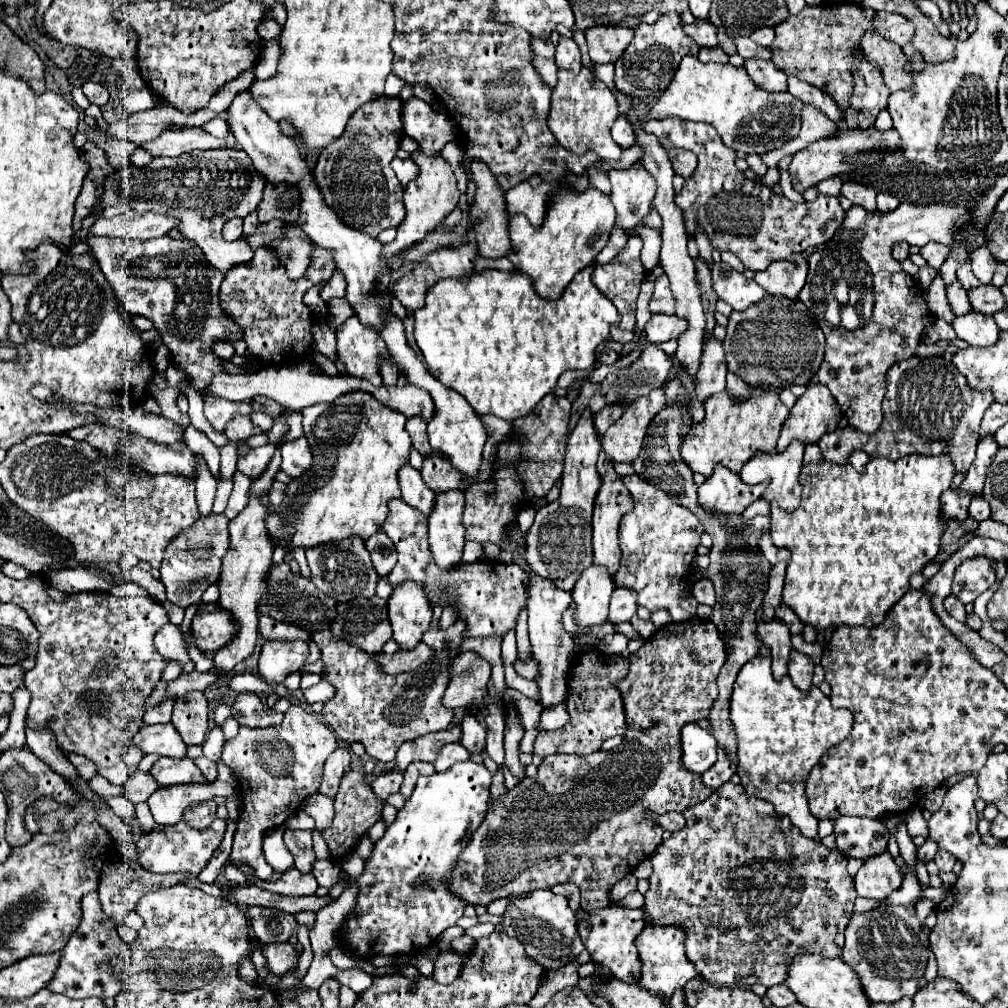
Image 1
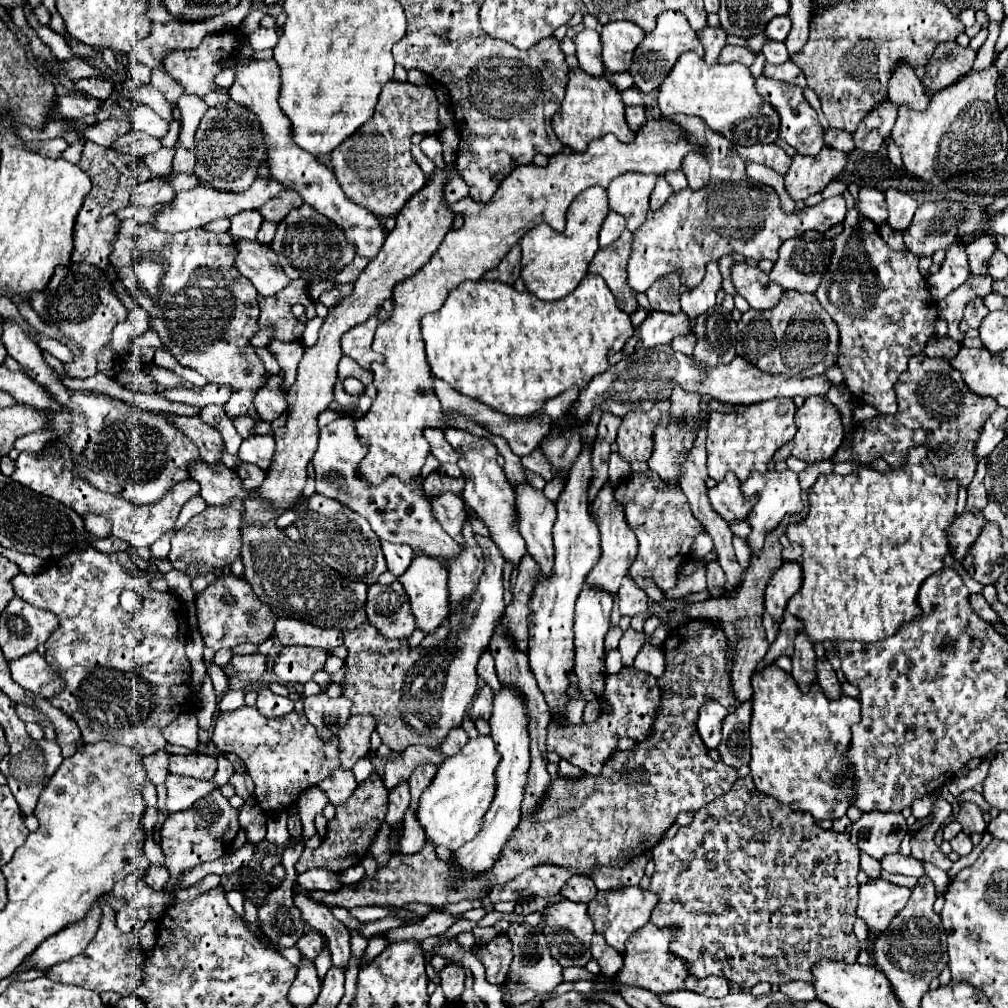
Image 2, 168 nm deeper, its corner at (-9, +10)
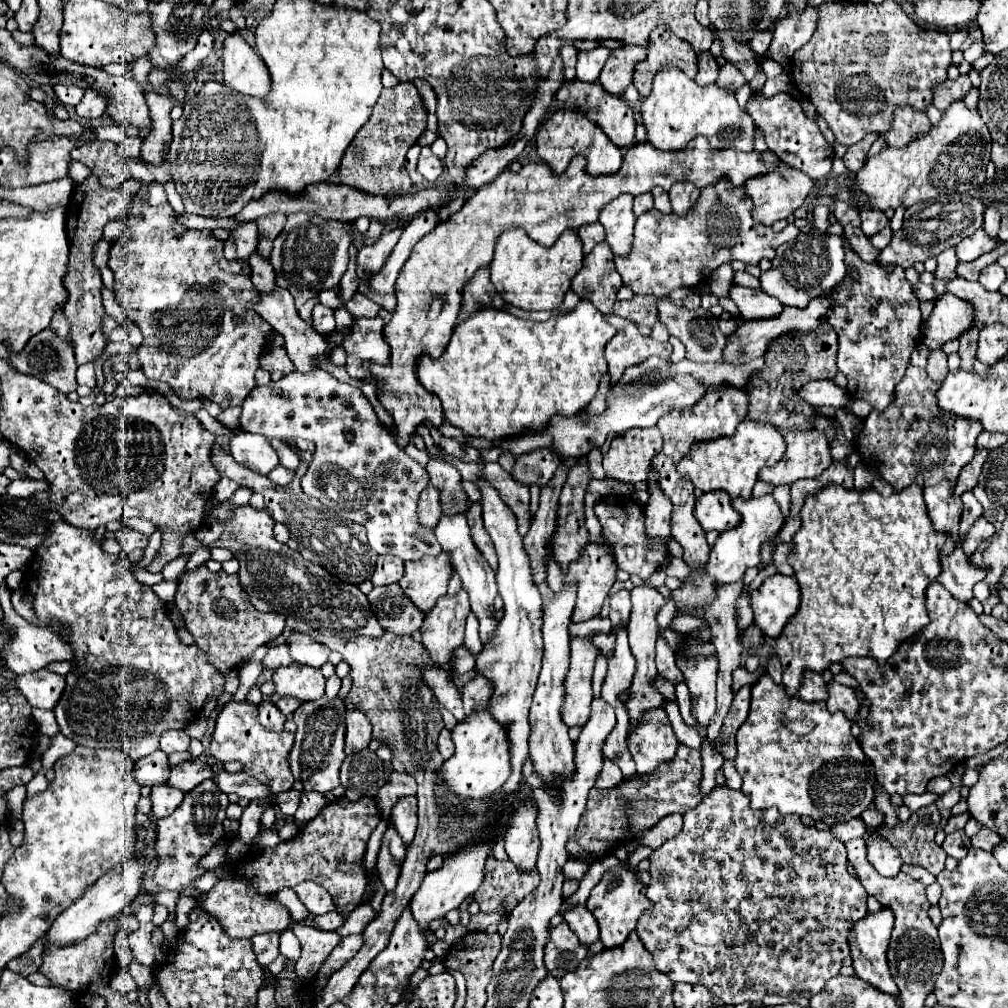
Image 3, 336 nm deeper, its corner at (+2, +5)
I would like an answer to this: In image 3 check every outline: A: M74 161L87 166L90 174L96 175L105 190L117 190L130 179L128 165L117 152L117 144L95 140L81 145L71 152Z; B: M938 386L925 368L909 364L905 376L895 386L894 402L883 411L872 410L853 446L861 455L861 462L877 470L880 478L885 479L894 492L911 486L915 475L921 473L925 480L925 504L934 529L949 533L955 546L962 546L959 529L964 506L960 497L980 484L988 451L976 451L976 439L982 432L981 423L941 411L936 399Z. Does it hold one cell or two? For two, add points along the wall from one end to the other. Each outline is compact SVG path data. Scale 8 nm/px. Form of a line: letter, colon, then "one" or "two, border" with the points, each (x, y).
A: one
B: two, border (976, 451), (957, 476), (952, 492), (959, 498)

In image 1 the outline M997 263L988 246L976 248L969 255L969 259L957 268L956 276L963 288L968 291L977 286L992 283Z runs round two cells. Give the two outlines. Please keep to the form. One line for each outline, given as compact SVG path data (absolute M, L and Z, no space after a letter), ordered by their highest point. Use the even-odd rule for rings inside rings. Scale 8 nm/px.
M988 246L976 248L969 255L972 271L979 280L980 285L992 283L993 275L996 272L997 259L993 257Z
M970 259L964 261L964 263L957 268L956 276L958 276L959 282L961 282L961 285L963 285L966 291L980 286L979 280L975 277L975 274L973 274Z

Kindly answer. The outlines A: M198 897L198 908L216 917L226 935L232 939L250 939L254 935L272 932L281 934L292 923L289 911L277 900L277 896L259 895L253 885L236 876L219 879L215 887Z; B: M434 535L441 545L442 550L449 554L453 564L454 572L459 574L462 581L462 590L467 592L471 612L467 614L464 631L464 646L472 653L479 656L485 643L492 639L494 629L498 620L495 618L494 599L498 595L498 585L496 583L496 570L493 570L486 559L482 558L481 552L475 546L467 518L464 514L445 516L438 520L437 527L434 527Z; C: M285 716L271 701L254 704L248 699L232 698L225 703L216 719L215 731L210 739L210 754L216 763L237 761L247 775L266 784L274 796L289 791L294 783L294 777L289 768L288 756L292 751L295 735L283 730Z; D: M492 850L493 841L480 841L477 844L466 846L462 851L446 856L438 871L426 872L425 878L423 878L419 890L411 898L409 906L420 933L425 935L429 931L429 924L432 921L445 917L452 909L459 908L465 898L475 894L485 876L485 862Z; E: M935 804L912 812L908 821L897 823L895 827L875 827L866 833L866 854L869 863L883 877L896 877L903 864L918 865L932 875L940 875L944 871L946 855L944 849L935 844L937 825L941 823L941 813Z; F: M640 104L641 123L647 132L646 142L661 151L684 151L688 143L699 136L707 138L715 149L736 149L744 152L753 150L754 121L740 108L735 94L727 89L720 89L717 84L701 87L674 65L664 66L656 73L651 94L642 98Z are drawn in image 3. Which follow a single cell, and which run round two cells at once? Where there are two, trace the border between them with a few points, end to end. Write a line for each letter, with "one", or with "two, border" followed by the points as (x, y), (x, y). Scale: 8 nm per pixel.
A: one
B: two, border (471, 611), (476, 617), (479, 637), (483, 644)
C: two, border (258, 704), (257, 720), (270, 730), (282, 731)
D: one
E: two, border (874, 829), (898, 852), (904, 863)
F: one

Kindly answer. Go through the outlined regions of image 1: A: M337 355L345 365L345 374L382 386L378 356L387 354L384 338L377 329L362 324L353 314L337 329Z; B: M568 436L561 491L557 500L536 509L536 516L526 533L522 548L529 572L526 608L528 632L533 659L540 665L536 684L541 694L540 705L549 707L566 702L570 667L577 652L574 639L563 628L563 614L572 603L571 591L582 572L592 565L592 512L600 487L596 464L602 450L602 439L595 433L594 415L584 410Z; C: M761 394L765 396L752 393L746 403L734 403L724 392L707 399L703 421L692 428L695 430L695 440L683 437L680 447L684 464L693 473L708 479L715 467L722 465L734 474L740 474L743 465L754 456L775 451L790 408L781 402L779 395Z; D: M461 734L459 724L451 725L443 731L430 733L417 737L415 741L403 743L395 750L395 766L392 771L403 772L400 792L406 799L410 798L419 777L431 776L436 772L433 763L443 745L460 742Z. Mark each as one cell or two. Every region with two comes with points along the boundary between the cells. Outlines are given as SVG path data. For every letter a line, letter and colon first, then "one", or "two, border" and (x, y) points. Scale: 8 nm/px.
A: one
B: two, border (529, 570), (532, 569), (546, 576), (556, 587), (570, 593)
C: one
D: two, border (432, 763), (416, 760), (403, 772)

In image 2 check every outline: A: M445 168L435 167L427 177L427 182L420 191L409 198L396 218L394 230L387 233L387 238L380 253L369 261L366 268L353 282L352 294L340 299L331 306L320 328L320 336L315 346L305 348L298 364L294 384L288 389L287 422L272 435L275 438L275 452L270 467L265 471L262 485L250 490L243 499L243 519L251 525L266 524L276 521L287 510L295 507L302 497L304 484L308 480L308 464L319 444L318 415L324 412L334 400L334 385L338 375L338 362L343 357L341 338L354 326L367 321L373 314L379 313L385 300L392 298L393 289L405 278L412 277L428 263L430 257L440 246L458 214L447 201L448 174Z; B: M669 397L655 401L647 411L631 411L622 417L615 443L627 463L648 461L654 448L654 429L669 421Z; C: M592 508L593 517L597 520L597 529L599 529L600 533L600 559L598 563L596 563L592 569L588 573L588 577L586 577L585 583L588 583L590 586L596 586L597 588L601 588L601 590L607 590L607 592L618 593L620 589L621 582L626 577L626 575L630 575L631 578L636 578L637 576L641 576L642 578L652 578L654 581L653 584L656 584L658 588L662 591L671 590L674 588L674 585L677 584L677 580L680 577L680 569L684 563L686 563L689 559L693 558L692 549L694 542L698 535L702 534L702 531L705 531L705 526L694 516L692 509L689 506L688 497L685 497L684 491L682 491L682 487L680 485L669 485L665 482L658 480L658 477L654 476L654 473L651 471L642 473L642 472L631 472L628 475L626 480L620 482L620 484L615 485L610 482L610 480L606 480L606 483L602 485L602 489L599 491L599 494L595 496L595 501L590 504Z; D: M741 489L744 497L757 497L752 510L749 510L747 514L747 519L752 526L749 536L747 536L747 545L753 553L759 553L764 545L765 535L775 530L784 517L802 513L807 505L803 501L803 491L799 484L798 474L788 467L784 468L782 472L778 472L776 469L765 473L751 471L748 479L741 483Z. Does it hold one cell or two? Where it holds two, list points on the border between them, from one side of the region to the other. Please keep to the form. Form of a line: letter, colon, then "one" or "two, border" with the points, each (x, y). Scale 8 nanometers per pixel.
A: one
B: one
C: two, border (617, 485), (615, 498), (621, 504), (637, 541), (637, 554), (629, 566), (629, 574)
D: one

